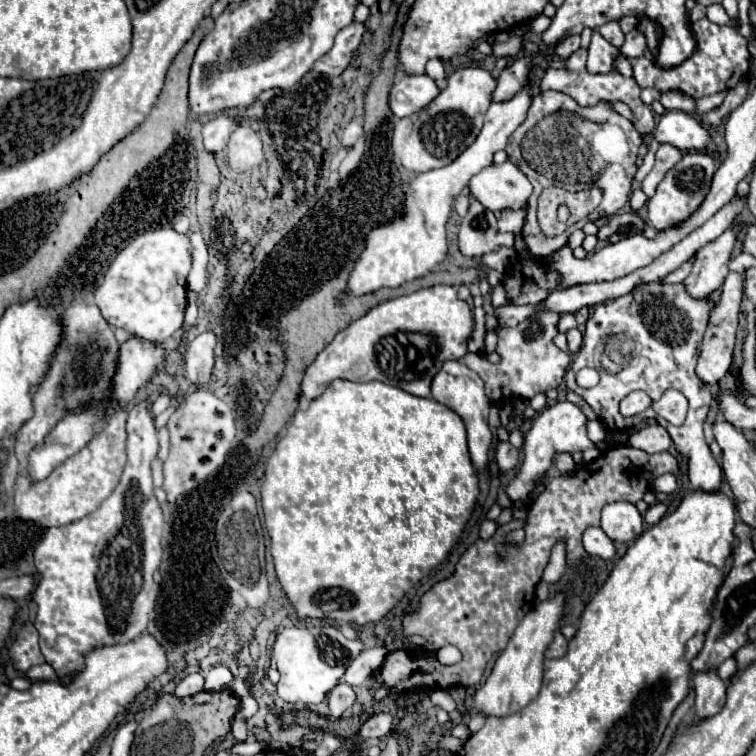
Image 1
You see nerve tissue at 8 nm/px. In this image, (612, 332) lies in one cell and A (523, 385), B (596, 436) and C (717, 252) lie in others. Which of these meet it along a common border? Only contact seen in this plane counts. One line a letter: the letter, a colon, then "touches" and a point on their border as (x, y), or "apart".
A: touches (568, 368)
B: touches (602, 423)
C: touches (691, 296)

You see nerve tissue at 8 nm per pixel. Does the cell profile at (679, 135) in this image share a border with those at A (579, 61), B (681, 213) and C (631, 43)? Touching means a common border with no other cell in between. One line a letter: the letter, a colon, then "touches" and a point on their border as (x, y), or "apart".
A: touches (654, 128)
B: touches (692, 150)
C: apart

